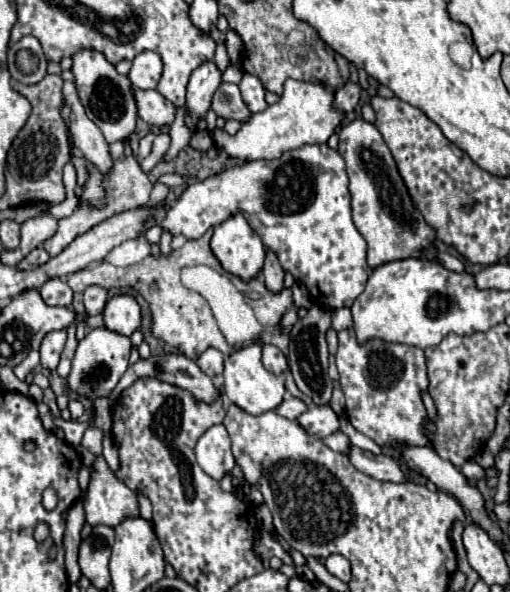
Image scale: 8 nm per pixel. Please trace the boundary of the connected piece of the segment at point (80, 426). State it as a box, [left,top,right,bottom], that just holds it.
[53,416,88,448]

